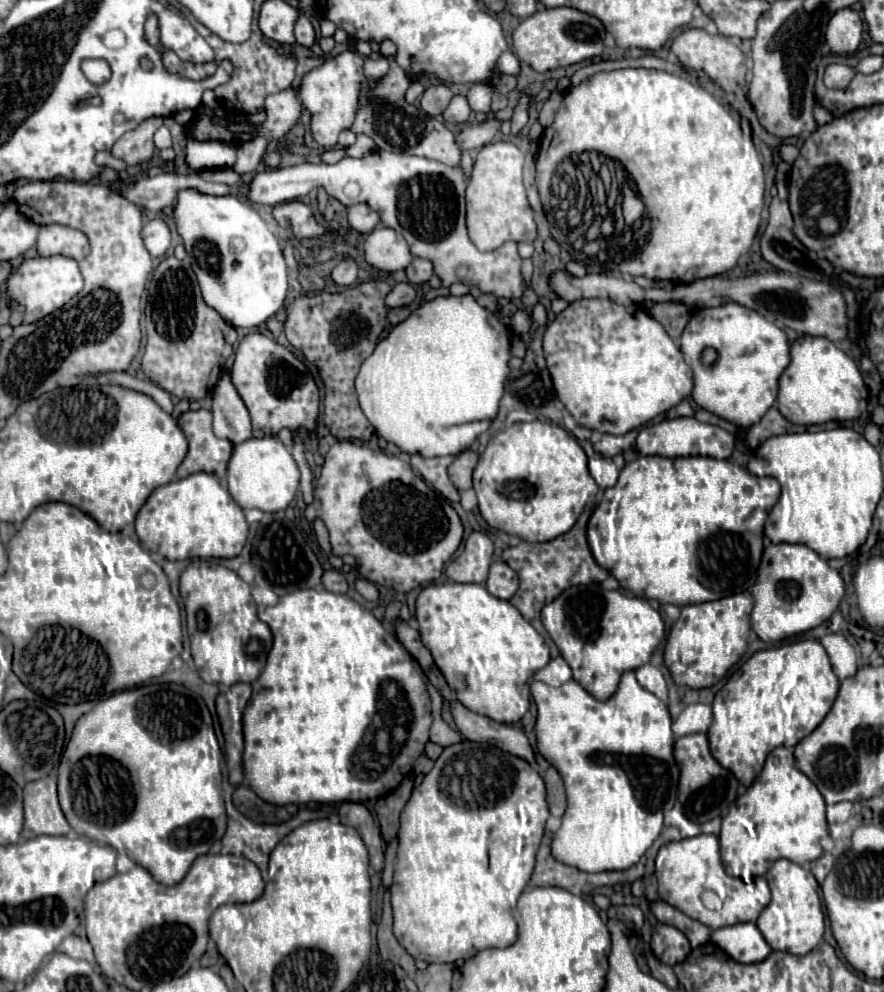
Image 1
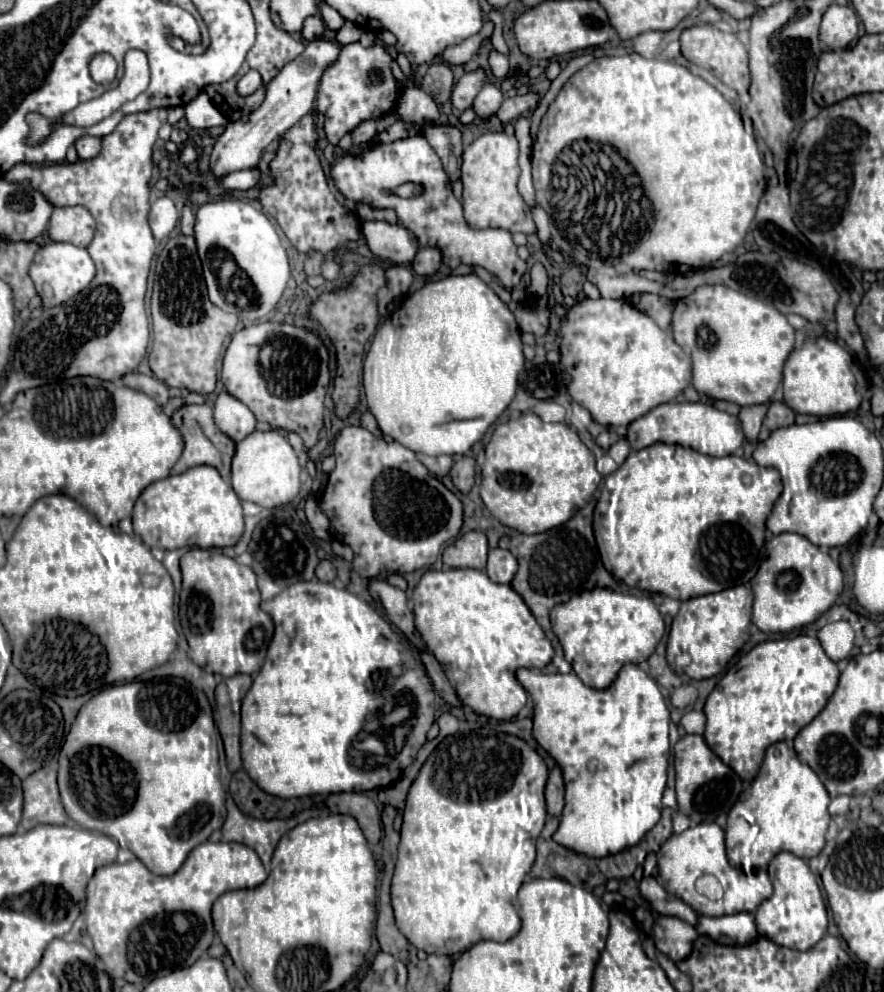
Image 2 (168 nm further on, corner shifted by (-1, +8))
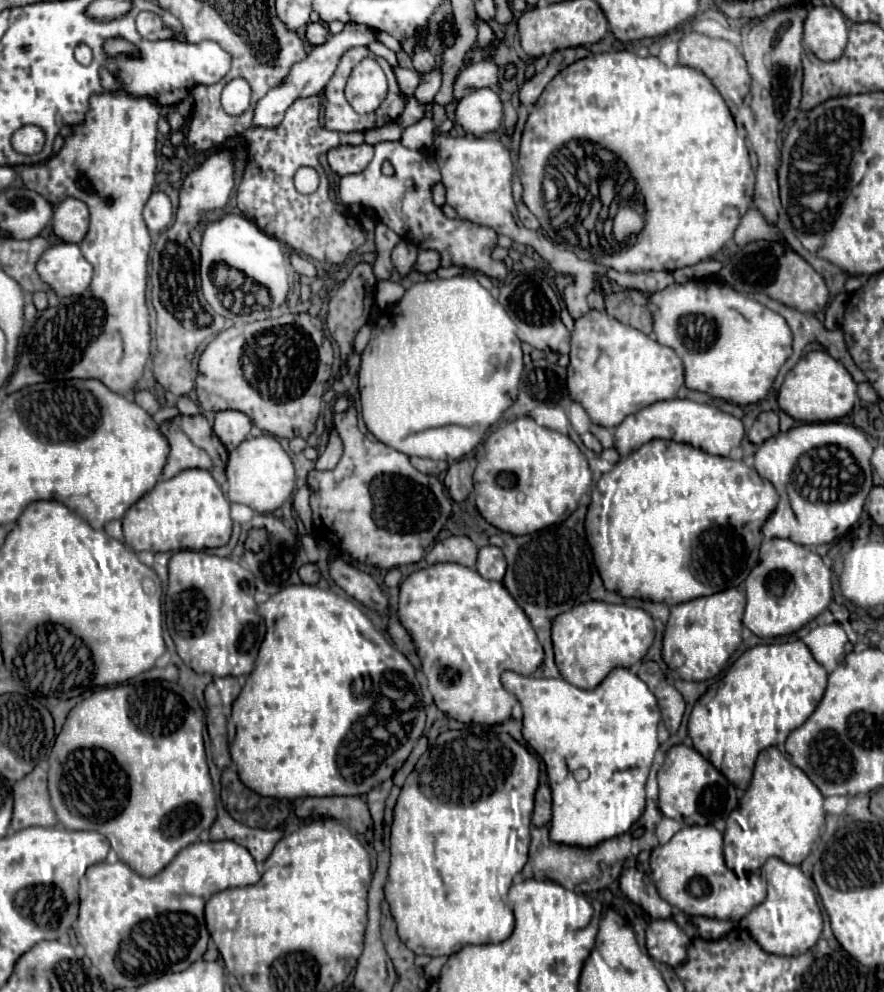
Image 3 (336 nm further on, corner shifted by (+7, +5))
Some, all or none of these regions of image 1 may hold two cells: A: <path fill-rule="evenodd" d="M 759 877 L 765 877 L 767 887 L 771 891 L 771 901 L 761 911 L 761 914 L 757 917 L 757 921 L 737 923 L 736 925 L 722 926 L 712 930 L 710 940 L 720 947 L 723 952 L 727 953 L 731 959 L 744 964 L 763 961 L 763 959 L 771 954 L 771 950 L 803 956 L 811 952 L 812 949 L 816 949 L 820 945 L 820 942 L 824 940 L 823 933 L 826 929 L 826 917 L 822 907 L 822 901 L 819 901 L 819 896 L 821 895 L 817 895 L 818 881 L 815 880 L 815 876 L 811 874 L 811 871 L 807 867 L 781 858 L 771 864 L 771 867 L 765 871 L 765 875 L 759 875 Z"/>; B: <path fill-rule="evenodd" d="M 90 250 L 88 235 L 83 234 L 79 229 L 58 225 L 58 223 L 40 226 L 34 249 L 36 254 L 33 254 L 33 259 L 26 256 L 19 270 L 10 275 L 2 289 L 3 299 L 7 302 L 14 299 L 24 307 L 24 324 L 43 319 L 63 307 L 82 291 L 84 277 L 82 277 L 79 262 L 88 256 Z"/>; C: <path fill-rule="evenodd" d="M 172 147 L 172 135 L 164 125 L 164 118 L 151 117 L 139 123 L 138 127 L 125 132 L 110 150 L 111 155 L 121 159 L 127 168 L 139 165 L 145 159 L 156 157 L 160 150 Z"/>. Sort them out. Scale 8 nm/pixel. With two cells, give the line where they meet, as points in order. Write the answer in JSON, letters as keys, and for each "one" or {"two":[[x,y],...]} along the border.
{"A":{"two":[[756,922],[756,927],[771,949]]},"B":{"two":[[36,254],[41,256],[65,254],[78,262]]},"C":{"two":[[163,123],[154,132],[153,136],[154,147],[157,151]]}}

